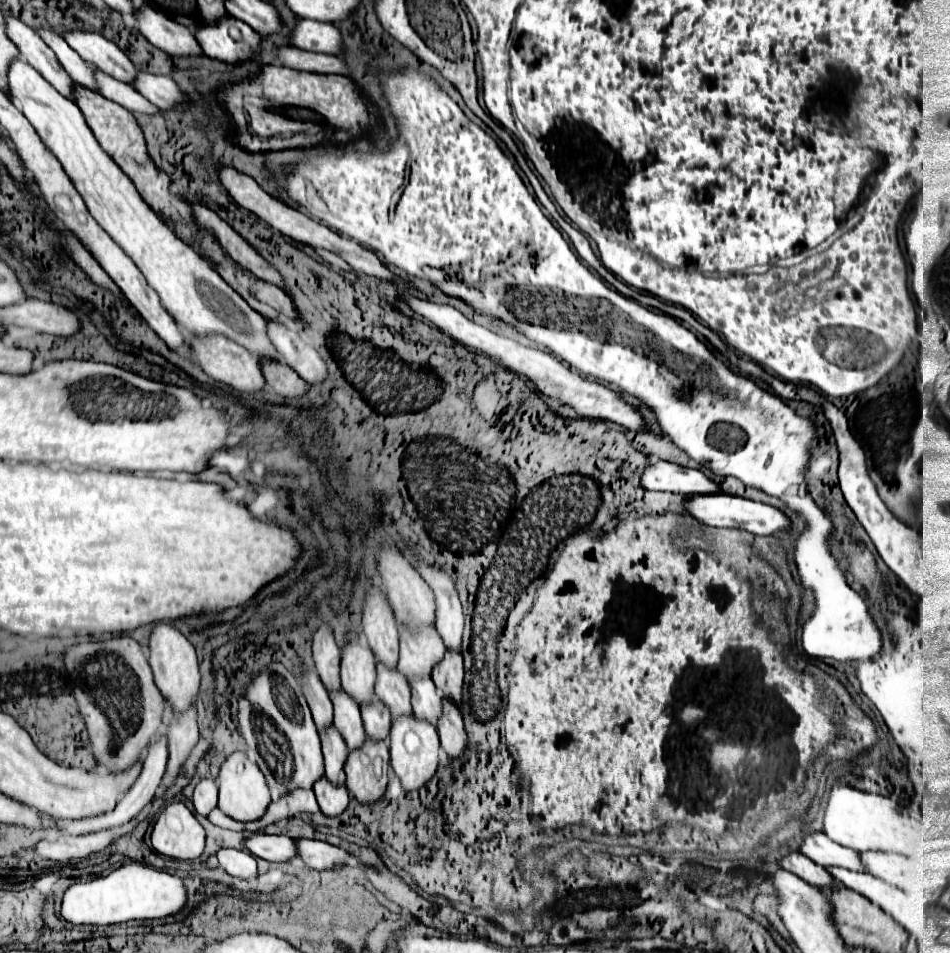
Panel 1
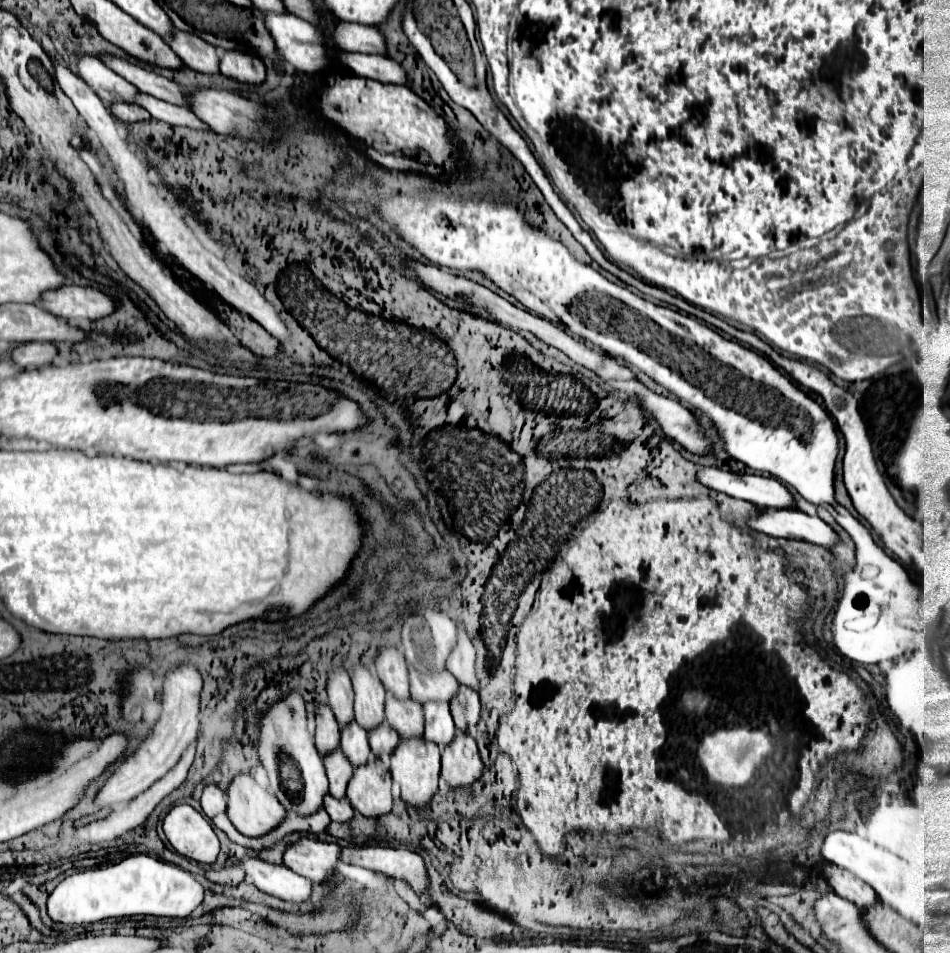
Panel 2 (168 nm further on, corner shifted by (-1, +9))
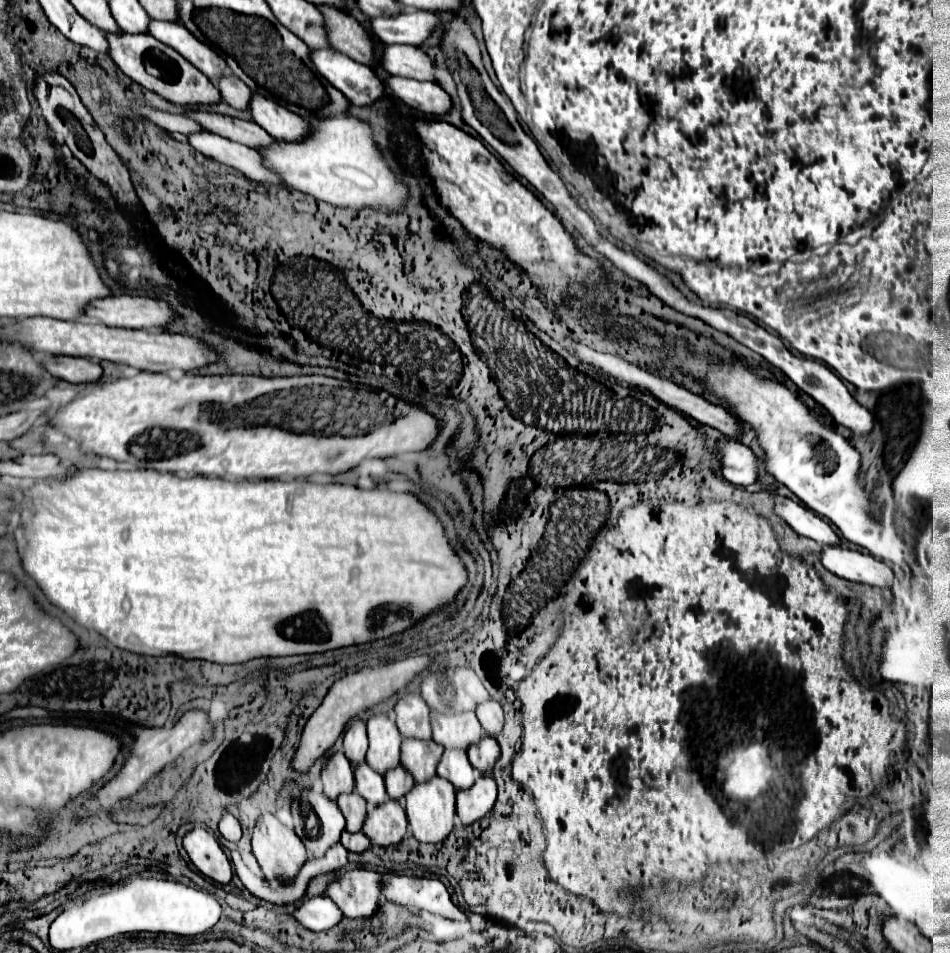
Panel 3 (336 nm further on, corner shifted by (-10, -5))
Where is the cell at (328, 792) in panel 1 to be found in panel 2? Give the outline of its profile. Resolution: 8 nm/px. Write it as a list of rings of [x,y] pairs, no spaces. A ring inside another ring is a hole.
[[[326,796],[324,810],[328,812],[328,816],[330,816],[334,822],[350,822],[350,820],[354,818],[354,810],[352,810],[352,806],[350,806],[348,800],[338,802],[336,798]]]

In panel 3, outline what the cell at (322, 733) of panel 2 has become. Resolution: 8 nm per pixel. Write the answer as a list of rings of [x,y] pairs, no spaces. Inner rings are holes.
[[[341,750],[325,760],[323,770],[321,770],[321,778],[323,778],[323,792],[331,800],[337,800],[339,794],[351,792],[355,788],[353,766],[347,760],[347,756],[343,756]]]

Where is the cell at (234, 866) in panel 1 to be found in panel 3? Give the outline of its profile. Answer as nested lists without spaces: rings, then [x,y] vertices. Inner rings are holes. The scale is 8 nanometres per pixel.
[[[305,896],[301,906],[295,908],[291,916],[299,924],[315,932],[333,928],[343,918],[341,910],[327,896]]]

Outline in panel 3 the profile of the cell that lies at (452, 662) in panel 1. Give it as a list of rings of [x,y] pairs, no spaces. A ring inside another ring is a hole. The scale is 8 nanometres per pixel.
[[[483,736],[479,744],[471,744],[467,754],[469,754],[469,762],[473,764],[473,768],[477,768],[479,772],[489,772],[495,760],[499,758],[499,744],[491,736]]]

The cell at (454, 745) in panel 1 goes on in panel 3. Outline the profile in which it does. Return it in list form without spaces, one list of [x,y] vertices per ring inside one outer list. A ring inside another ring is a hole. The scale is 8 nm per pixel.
[[[479,776],[467,790],[457,790],[457,814],[465,826],[483,818],[497,800],[497,784],[493,776]]]

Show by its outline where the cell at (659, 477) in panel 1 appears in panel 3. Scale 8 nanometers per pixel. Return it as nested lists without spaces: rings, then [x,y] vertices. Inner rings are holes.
[[[775,496],[773,498],[773,514],[787,522],[797,534],[807,536],[819,544],[839,544],[839,538],[835,532],[829,528],[827,522],[823,522],[815,512],[805,508],[799,502],[793,502],[785,496]]]

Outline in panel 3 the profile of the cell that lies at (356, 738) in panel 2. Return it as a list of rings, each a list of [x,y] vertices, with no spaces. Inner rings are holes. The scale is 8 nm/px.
[[[367,762],[355,766],[355,790],[367,800],[369,808],[387,800],[385,782],[379,772],[375,772]]]

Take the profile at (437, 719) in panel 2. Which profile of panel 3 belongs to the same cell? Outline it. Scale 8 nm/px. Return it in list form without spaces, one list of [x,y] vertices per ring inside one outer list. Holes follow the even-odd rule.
[[[449,748],[443,752],[437,774],[445,780],[449,780],[455,788],[469,788],[477,780],[479,772],[471,768],[471,762],[467,760],[465,752],[459,752],[459,748]]]

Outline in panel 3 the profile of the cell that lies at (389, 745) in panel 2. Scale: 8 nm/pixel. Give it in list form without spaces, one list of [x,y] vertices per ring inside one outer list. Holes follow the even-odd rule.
[[[403,764],[391,768],[389,772],[385,772],[385,788],[389,798],[395,800],[403,800],[403,796],[407,794],[407,790],[411,790],[413,786],[413,776],[411,772],[407,772],[407,768],[403,768]]]

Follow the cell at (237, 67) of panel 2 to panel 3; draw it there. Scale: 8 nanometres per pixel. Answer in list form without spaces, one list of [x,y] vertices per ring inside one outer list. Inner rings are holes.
[[[259,92],[251,94],[249,112],[263,130],[267,130],[273,138],[279,138],[279,140],[297,142],[309,130],[309,124],[305,120],[301,120],[299,116],[295,116],[293,112],[283,108],[279,102],[275,102]]]

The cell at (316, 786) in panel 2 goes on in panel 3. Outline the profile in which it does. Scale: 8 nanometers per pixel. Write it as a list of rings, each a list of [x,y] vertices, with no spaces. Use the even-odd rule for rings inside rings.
[[[307,788],[299,798],[291,798],[291,814],[297,836],[317,858],[339,842],[345,828],[345,818],[339,812],[337,802],[329,800],[315,788]]]

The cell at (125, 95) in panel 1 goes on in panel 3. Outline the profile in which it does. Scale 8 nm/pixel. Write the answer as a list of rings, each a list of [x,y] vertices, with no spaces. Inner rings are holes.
[[[195,132],[195,134],[187,136],[187,140],[201,154],[205,154],[205,156],[209,156],[213,160],[219,160],[221,164],[227,164],[227,166],[243,172],[251,180],[283,184],[283,180],[277,174],[273,174],[271,170],[267,170],[261,164],[261,160],[259,160],[261,156],[257,154],[257,150],[253,150],[249,146],[231,142],[231,140],[223,138],[223,136],[211,134],[211,132]]]

